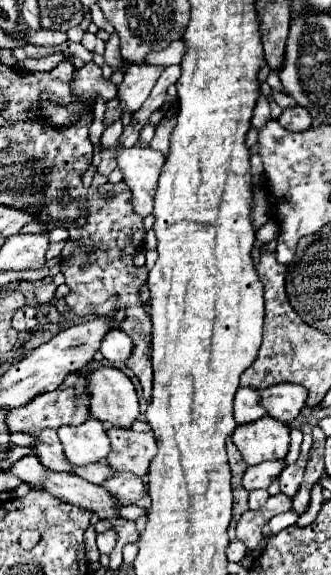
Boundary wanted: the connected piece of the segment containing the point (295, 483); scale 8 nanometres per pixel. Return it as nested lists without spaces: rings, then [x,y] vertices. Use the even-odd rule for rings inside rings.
[[[305,434],[303,444],[301,444],[301,454],[299,454],[297,462],[285,466],[283,472],[279,474],[279,486],[281,486],[281,492],[287,494],[289,498],[293,498],[293,496],[297,494],[299,484],[303,482],[303,472],[305,472],[307,460],[309,460],[309,450],[311,450],[311,434]]]

